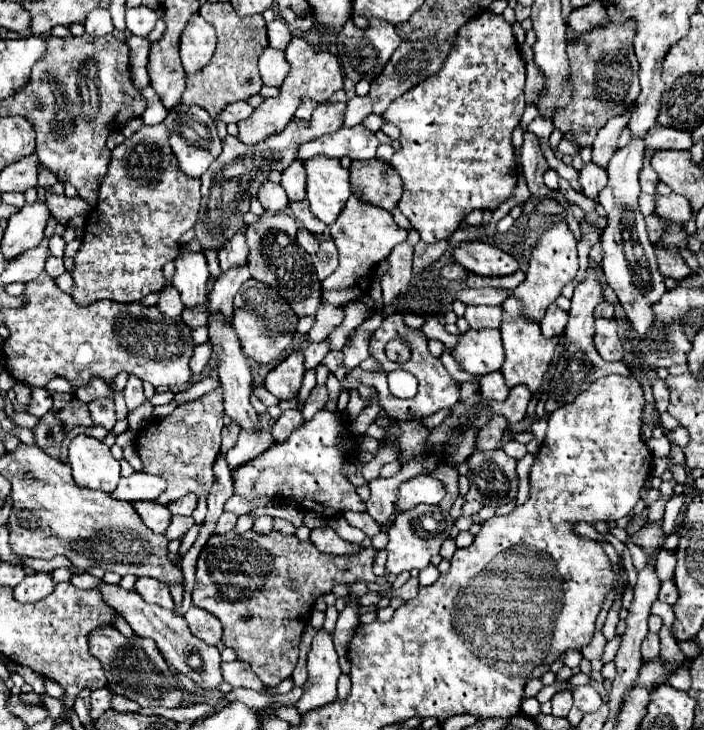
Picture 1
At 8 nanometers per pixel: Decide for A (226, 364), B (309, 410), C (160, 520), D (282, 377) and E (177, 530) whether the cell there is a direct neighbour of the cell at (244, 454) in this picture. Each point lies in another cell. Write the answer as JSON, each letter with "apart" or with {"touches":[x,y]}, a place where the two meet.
{"A":{"touches":[250,429]},"B":"apart","C":"apart","D":"apart","E":"apart"}

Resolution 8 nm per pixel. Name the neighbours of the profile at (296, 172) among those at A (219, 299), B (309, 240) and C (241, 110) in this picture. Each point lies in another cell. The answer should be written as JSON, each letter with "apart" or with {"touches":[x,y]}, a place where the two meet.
{"A":"apart","B":"apart","C":"apart"}

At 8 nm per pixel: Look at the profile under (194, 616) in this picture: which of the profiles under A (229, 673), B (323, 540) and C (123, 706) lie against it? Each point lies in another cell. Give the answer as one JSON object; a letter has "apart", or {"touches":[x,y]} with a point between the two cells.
{"A":"apart","B":"apart","C":"apart"}

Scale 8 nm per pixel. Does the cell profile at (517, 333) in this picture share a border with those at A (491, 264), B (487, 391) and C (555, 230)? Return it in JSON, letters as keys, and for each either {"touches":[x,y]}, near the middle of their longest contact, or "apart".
{"A":"apart","B":{"touches":[503,379]},"C":{"touches":[529,319]}}

